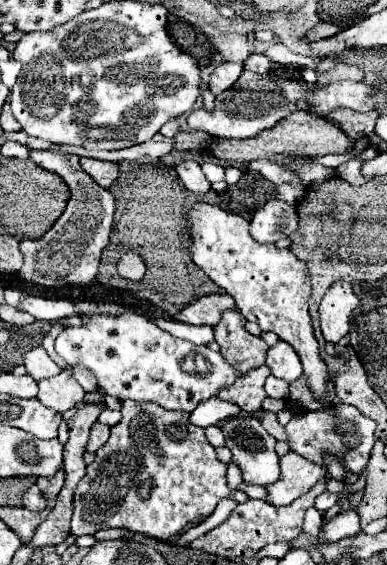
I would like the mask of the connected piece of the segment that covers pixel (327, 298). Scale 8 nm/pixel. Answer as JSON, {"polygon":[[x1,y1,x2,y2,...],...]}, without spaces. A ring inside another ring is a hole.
{"polygon":[[337,281,331,285,331,289,323,295,323,301,319,305,319,321,325,341,337,343,347,335,349,317,357,305,359,299,353,293,351,283]]}

